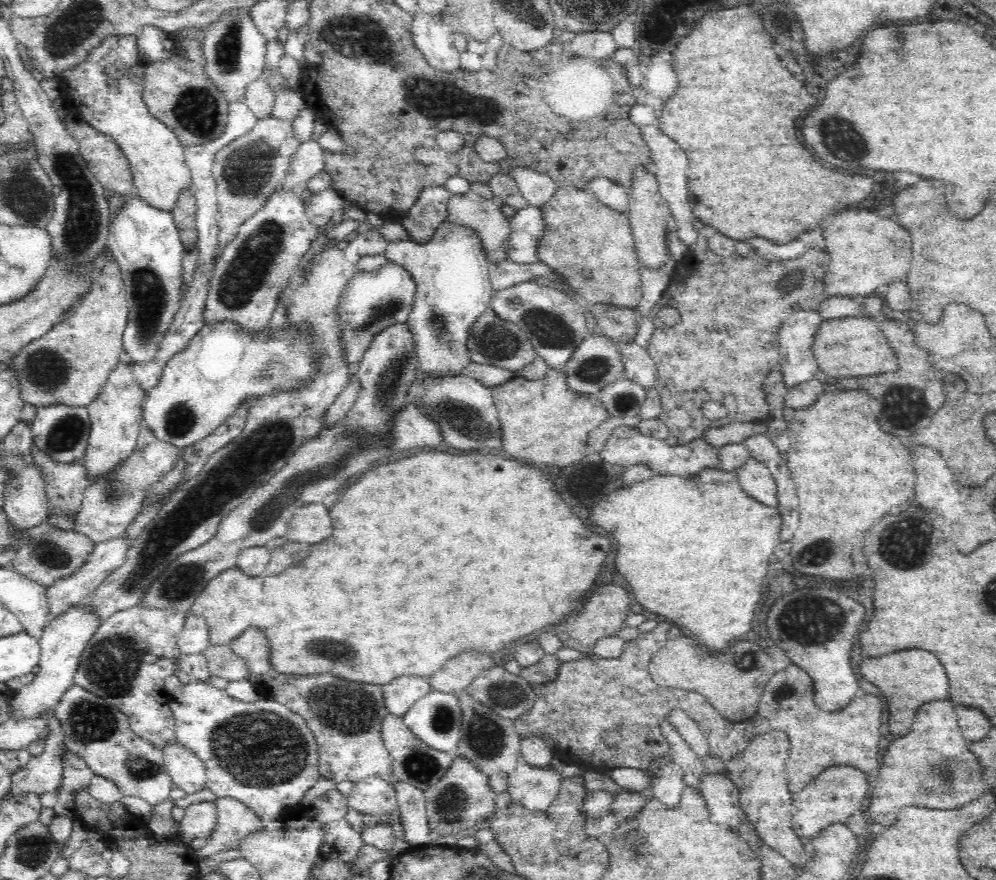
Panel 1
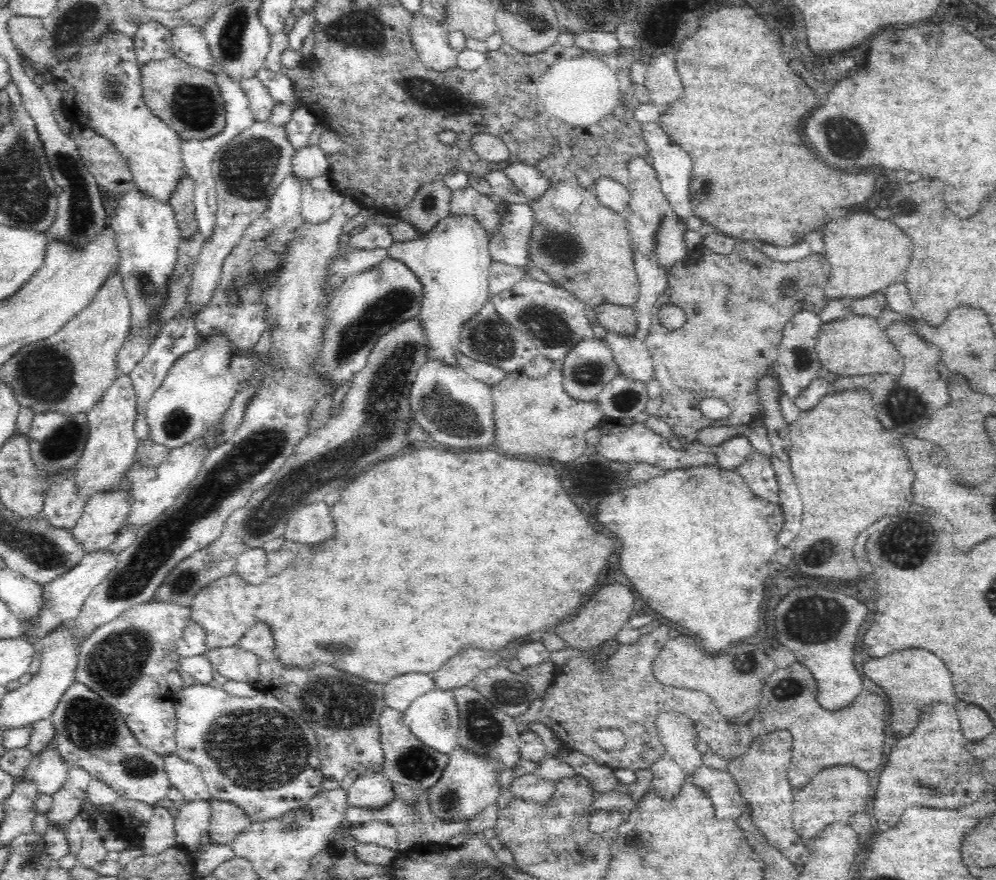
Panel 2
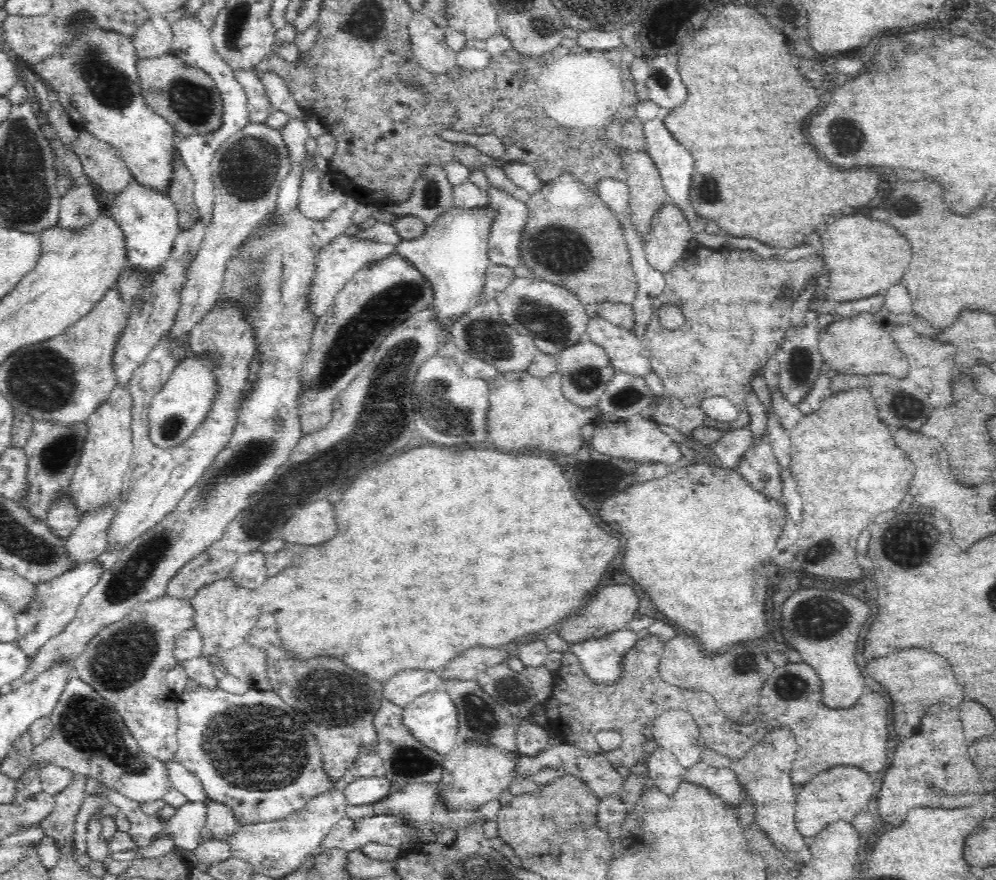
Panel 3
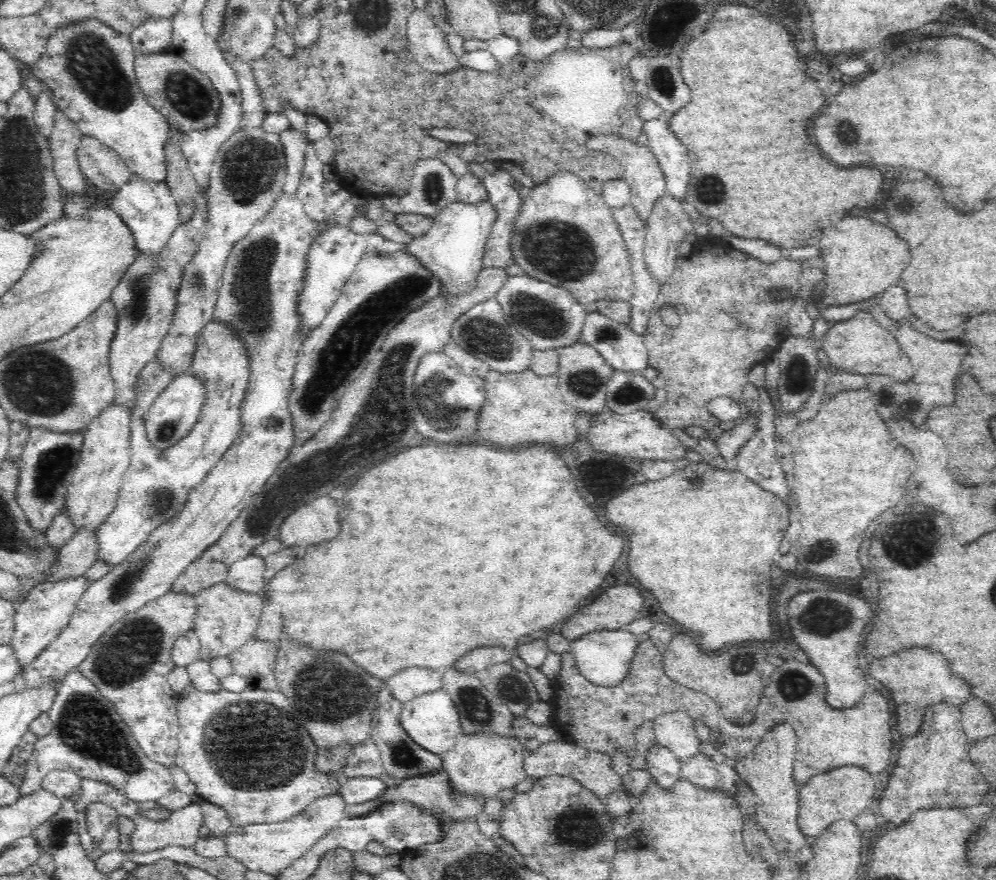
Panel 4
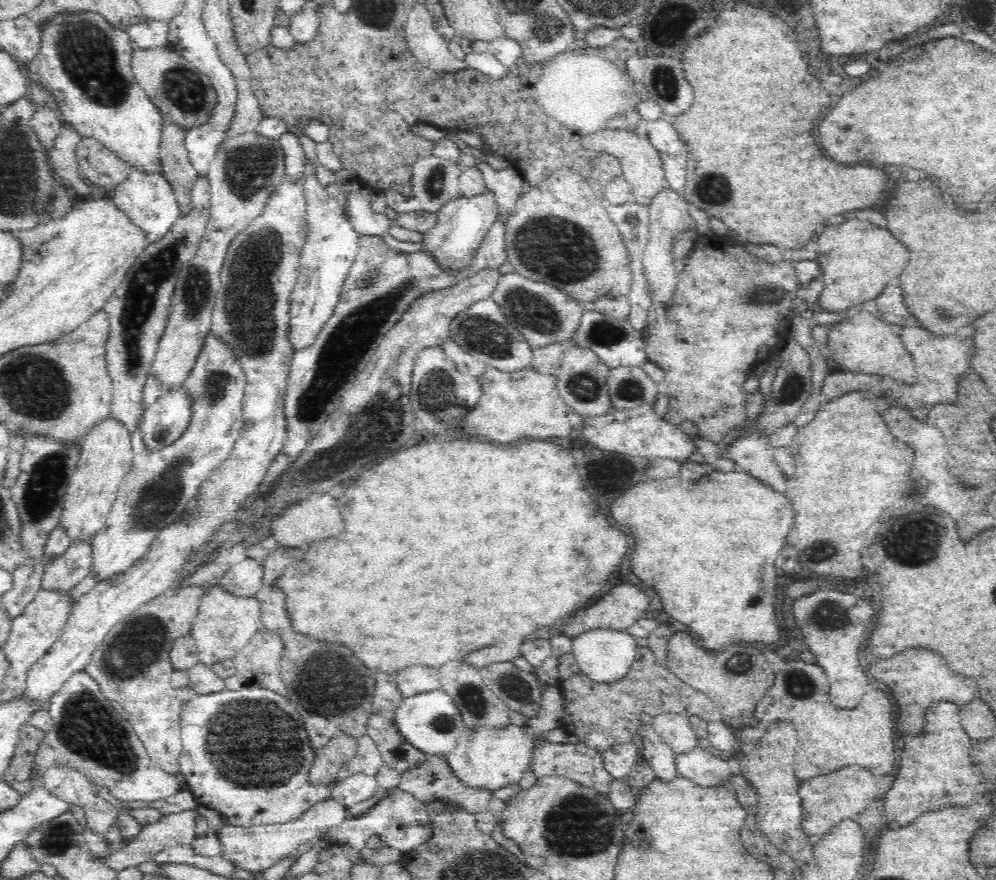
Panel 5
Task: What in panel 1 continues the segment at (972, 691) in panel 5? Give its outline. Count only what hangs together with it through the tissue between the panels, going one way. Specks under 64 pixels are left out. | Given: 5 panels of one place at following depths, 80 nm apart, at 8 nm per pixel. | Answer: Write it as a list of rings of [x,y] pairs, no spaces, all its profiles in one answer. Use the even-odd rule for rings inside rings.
[[[902,650],[894,654],[886,654],[882,658],[866,658],[858,666],[861,678],[879,688],[888,701],[890,714],[889,728],[894,728],[893,737],[903,737],[908,734],[915,722],[918,708],[934,700],[948,700],[950,680],[942,666],[942,662],[926,652],[926,650]]]

